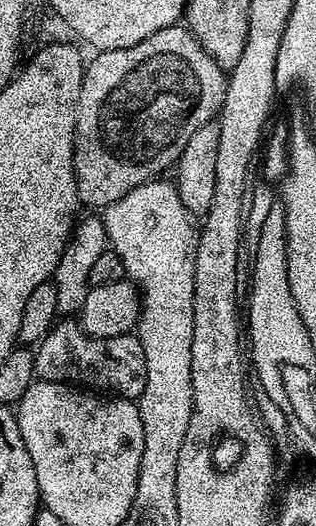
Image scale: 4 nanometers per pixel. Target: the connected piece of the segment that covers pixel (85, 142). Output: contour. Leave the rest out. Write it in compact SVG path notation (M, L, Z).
M181 24L163 28L159 32L147 36L147 40L139 40L139 44L135 44L131 48L103 50L94 53L92 56L94 58L90 62L88 59L81 76L81 91L79 92L79 100L77 101L77 131L73 137L73 171L77 177L77 196L80 205L82 207L98 206L98 208L104 208L115 204L115 200L127 196L127 192L131 192L137 186L142 186L144 182L164 175L161 173L168 166L170 169L176 163L187 145L187 140L199 128L202 128L203 124L214 121L220 115L221 105L225 99L227 70L204 50L200 44L200 40L196 38L192 31Z

